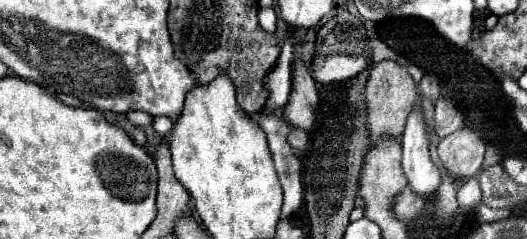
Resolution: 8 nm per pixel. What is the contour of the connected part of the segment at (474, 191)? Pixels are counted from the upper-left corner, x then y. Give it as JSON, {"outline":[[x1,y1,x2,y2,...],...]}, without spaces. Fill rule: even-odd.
{"outline":[[473,176,469,178,459,190,457,190,457,200,461,206,465,208,475,208,481,202,481,188,479,188,479,180]]}

